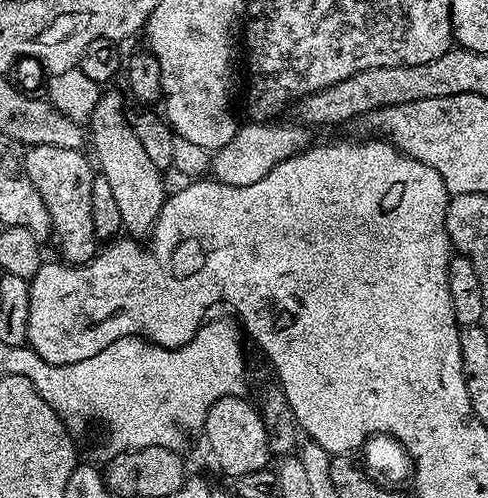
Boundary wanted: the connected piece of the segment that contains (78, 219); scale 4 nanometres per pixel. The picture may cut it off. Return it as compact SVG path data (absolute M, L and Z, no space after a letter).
M33 145L23 154L26 175L46 203L46 211L52 220L51 236L56 237L59 256L72 267L87 265L98 252L94 215L90 211L94 165L82 154L80 149L48 145Z

